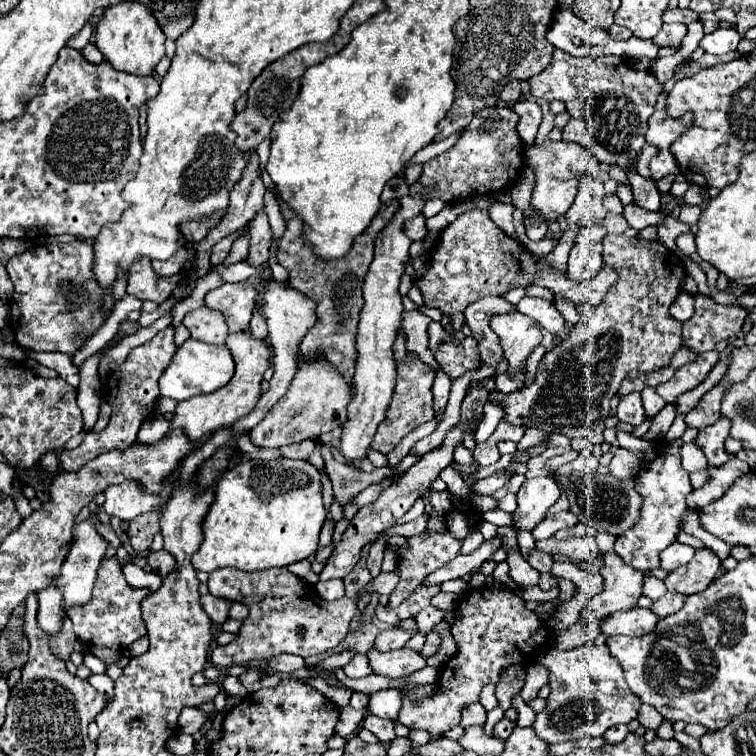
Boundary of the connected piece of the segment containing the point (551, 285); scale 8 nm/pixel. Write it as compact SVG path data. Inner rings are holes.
M472 209L456 217L440 235L438 245L432 247L426 255L428 271L418 279L418 287L424 295L426 307L436 307L442 313L448 313L454 321L452 327L462 327L464 309L478 301L484 295L504 295L514 287L526 287L528 283L538 283L554 291L556 297L564 297L574 301L576 305L600 305L602 297L608 293L612 283L616 281L616 271L612 267L602 267L598 279L580 285L566 277L566 273L558 273L548 269L546 257L538 257L530 253L522 243L510 241L510 237L488 217L484 209Z

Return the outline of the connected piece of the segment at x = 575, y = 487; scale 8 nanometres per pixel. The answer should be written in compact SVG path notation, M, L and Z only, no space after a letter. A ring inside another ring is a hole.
M550 471L550 477L564 487L564 493L570 503L570 511L578 517L580 523L594 527L598 533L610 533L614 537L620 537L628 527L634 527L636 521L640 519L640 507L642 499L640 493L636 491L636 477L630 479L616 479L616 477L588 477L588 475L578 475L572 473L568 477L558 475Z

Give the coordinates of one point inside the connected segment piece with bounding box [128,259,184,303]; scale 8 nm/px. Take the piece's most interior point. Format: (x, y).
(144, 283)

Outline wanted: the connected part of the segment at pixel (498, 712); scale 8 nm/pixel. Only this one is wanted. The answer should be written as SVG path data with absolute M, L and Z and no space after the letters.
M500 706L495 707L493 710L487 712L487 720L484 726L484 732L487 735L493 736L494 725L504 717L504 711Z

